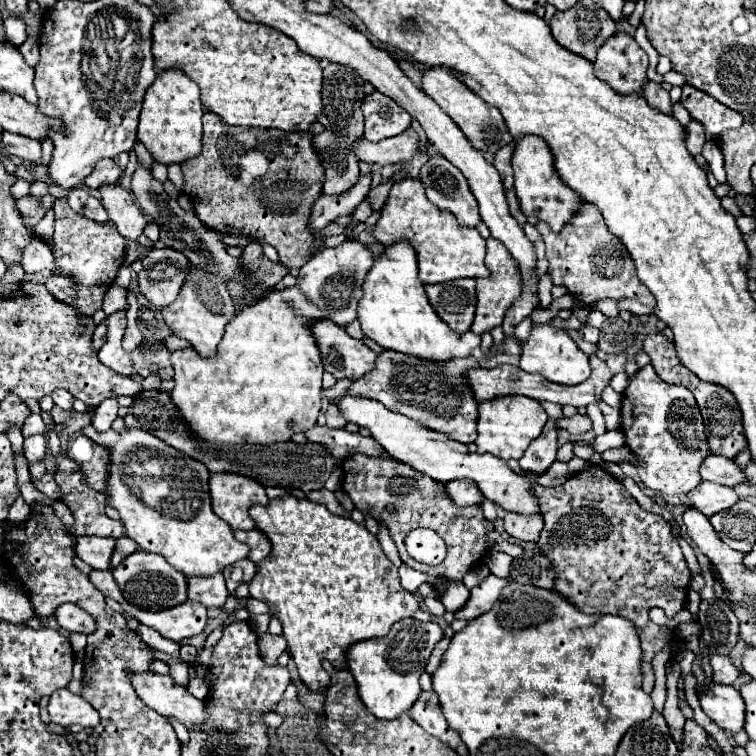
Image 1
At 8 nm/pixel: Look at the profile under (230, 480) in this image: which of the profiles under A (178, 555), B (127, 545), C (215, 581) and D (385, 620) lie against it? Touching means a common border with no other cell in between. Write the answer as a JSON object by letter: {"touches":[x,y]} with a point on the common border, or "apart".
{"A":{"touches":[213,509]},"B":"apart","C":"apart","D":{"touches":[250,512]}}

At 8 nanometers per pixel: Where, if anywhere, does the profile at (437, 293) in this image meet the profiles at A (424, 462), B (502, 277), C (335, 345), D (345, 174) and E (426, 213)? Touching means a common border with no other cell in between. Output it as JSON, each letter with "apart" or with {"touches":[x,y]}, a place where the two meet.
{"A":"apart","B":{"touches":[475,304]},"C":"apart","D":"apart","E":{"touches":[450,280]}}

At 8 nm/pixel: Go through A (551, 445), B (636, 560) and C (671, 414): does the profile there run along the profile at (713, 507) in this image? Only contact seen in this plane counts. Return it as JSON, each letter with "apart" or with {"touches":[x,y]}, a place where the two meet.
{"A":"apart","B":"apart","C":{"touches":[693,487]}}

